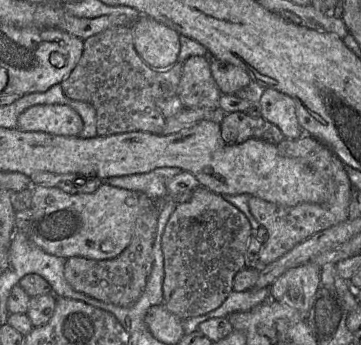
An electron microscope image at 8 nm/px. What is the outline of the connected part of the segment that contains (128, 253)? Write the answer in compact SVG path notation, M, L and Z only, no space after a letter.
M157 201L135 222L132 238L128 246L115 258L95 260L80 256L69 257L65 261L64 277L78 292L94 297L105 303L120 307L132 306L141 296L153 266L153 244L157 231L160 207Z

